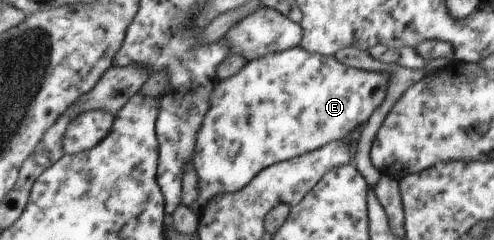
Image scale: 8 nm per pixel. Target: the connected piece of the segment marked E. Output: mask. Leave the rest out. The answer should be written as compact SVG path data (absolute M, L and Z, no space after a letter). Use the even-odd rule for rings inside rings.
M299 46L287 51L279 53L267 54L260 57L255 61L248 61L244 63L243 67L230 78L218 80L212 89L209 96L209 111L205 114L200 128L197 130L196 144L194 154L192 157L192 164L196 171L199 182L196 186L196 190L200 190L200 196L193 200L193 203L189 206L196 214L198 218L202 212L202 206L217 195L223 195L224 193L235 193L242 190L262 169L271 167L273 164L284 162L285 160L300 157L303 154L308 154L330 141L342 141L348 136L355 135L361 126L363 126L367 120L372 116L372 113L379 108L386 98L389 85L389 72L388 71L365 71L364 69L355 69L347 67L337 60L336 57L325 57L318 53L309 53Z

